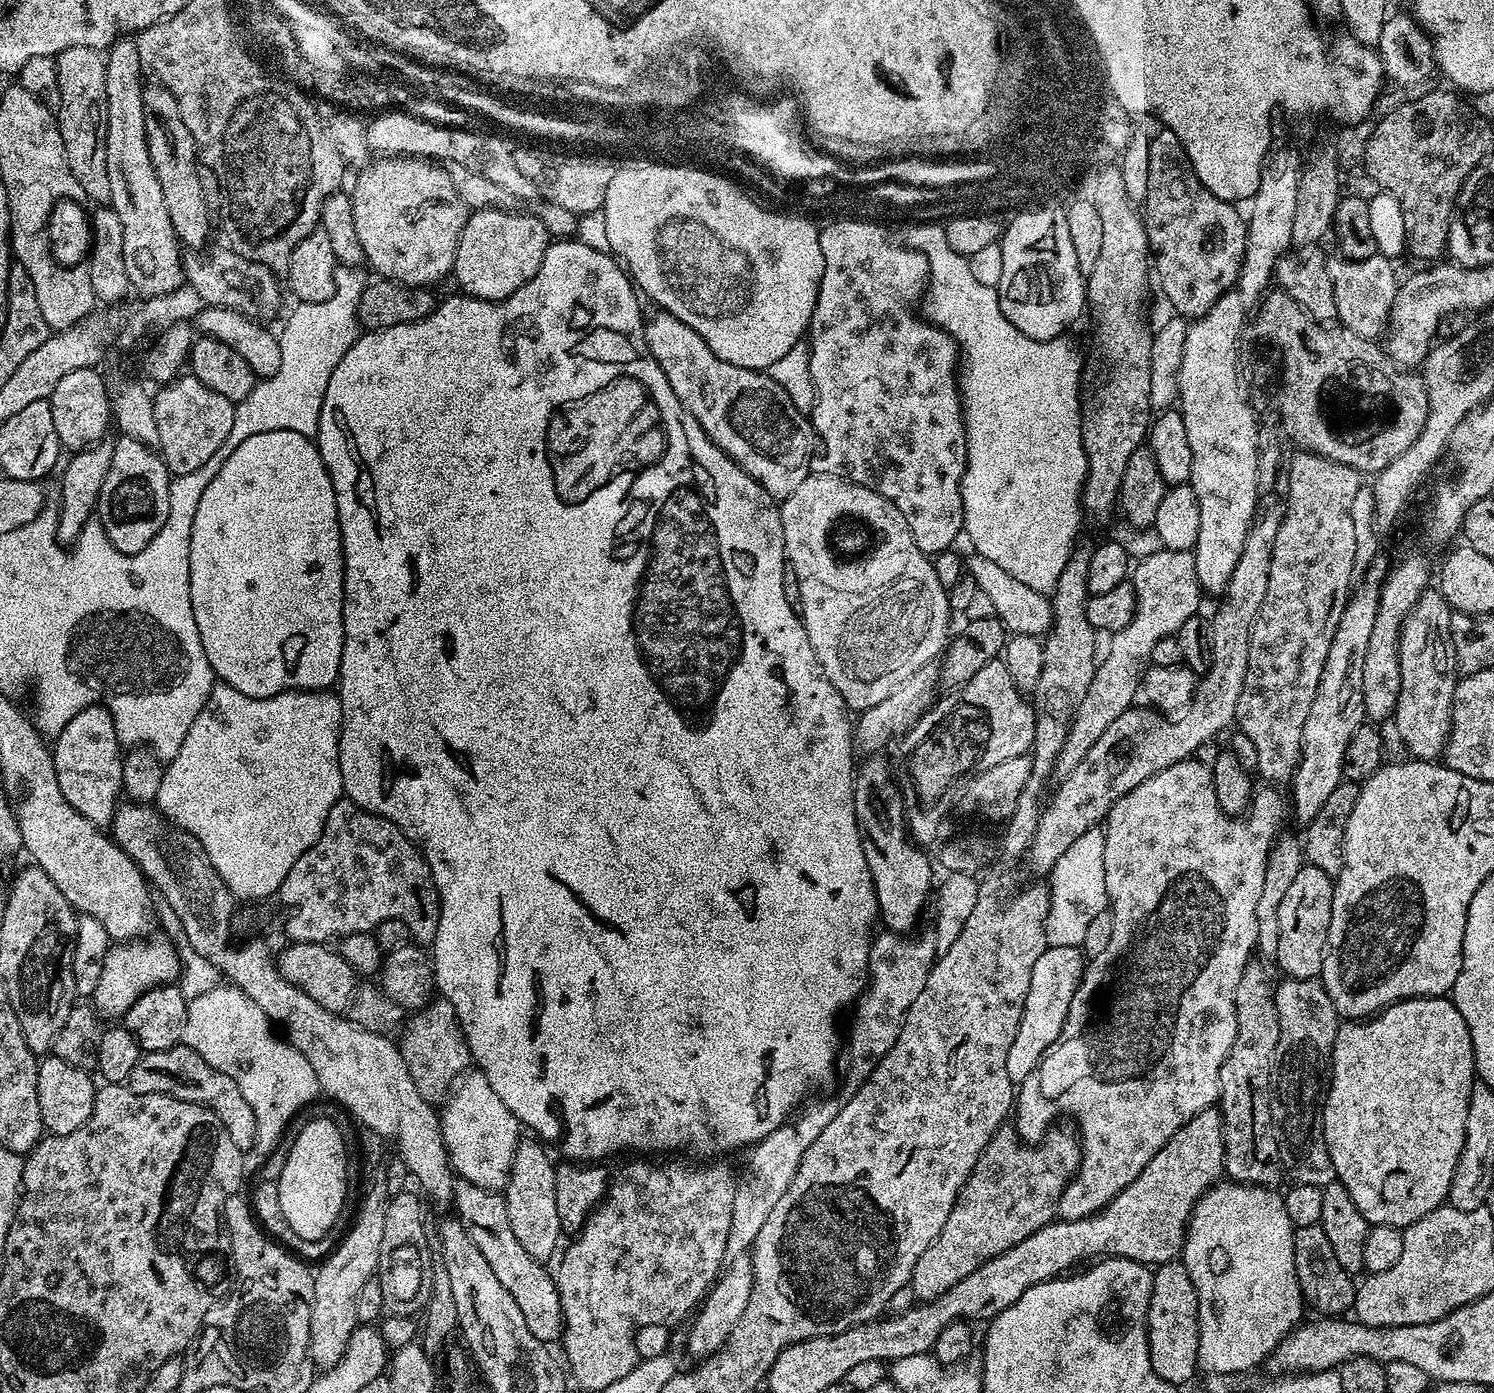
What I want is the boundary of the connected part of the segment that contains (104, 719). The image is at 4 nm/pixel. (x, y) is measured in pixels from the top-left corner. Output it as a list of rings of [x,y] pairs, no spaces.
[[[103,706],[83,708],[77,716],[70,718],[59,736],[51,745],[54,774],[58,774],[58,790],[62,790],[62,798],[82,814],[97,828],[104,830],[111,825],[116,816],[116,809],[122,800],[122,745],[116,736],[116,727],[108,709]]]

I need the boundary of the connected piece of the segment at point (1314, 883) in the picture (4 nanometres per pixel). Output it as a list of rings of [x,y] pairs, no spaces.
[[[1305,863],[1302,870],[1294,877],[1294,883],[1288,887],[1282,898],[1282,906],[1278,906],[1278,950],[1275,967],[1284,971],[1283,975],[1290,980],[1314,980],[1319,977],[1324,965],[1324,952],[1328,948],[1328,931],[1330,930],[1330,914],[1334,906],[1334,880],[1313,864]]]

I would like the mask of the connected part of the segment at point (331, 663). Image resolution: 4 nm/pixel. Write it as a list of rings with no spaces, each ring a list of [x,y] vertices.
[[[266,430],[266,434],[254,434],[254,438],[246,438],[242,446],[231,449],[225,455],[222,462],[222,470],[214,474],[214,482],[206,486],[201,501],[198,502],[198,511],[194,514],[194,526],[190,530],[190,602],[194,610],[194,622],[198,622],[198,634],[202,637],[202,650],[206,650],[206,658],[212,667],[212,675],[221,684],[234,686],[246,698],[270,698],[289,690],[302,692],[318,692],[328,690],[339,681],[340,663],[342,662],[342,642],[344,641],[344,547],[340,541],[340,519],[338,518],[338,506],[334,486],[330,482],[330,474],[325,470],[320,449],[316,447],[315,439],[311,436],[303,436],[294,430]]]

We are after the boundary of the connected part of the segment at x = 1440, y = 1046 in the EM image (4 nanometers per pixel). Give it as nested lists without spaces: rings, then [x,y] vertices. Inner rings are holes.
[[[1416,996],[1412,1000],[1399,1000],[1397,1004],[1389,1004],[1371,1018],[1341,1023],[1334,1038],[1328,1097],[1324,1099],[1324,1137],[1326,1150],[1330,1150],[1330,1162],[1334,1162],[1336,1180],[1346,1186],[1346,1190],[1350,1190],[1354,1206],[1362,1210],[1369,1225],[1385,1224],[1403,1230],[1447,1201],[1450,1182],[1454,1178],[1454,1170],[1458,1166],[1466,1138],[1466,1114],[1470,1110],[1472,1085],[1477,1080],[1474,1042],[1470,1038],[1466,1018],[1462,1018],[1462,1014],[1458,1014],[1458,1006],[1444,996]]]

